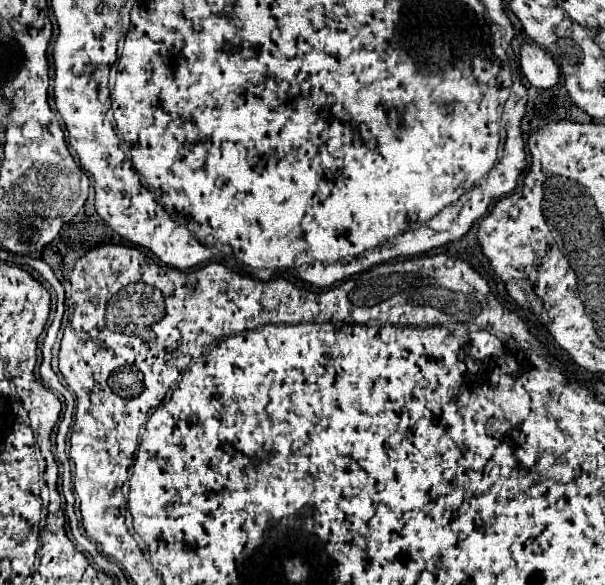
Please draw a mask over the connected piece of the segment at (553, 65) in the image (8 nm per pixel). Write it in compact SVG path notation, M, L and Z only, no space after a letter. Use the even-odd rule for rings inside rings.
M523 42L519 48L521 70L529 84L537 88L551 88L559 82L559 66L555 58L537 44Z

